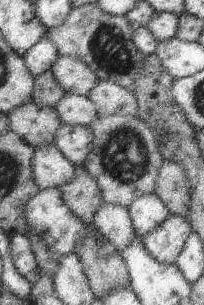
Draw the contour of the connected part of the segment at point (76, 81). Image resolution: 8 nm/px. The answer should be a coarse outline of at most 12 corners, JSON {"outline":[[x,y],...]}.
{"outline":[[57,56],[51,74],[67,94],[88,97],[95,74],[76,57]]}

